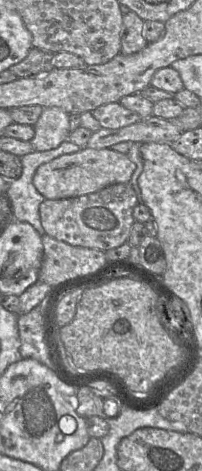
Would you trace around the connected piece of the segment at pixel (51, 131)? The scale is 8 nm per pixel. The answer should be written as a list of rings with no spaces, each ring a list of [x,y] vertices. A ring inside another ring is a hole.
[[[59,107],[44,108],[39,120],[33,126],[35,135],[30,141],[34,151],[55,149],[66,141],[69,131],[70,114]]]

